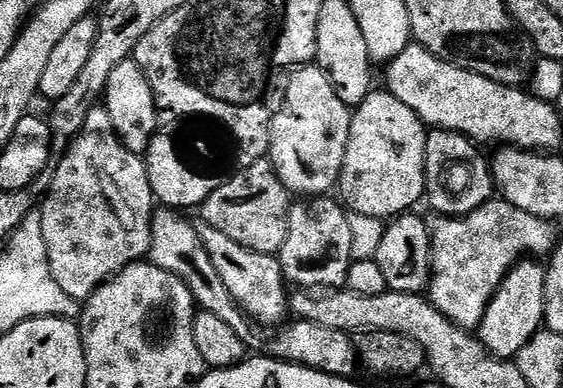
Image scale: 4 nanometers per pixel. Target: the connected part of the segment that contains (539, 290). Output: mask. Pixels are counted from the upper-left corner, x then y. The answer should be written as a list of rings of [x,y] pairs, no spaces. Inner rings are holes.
[[[531,257],[520,258],[503,278],[497,293],[481,317],[477,338],[483,342],[487,354],[496,359],[514,360],[527,342],[541,330],[547,313],[547,267]]]

